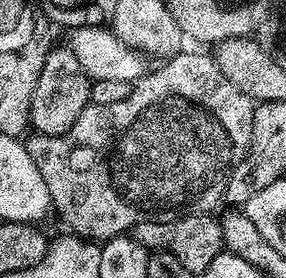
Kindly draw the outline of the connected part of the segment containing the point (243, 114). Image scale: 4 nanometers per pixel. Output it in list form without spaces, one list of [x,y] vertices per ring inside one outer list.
[[[177,53],[161,65],[157,71],[149,70],[140,76],[132,84],[132,91],[125,99],[110,101],[110,105],[89,102],[82,109],[70,129],[66,129],[61,135],[37,135],[29,134],[26,139],[28,153],[33,164],[41,175],[41,180],[46,183],[51,199],[51,210],[69,227],[71,234],[83,237],[89,241],[107,241],[116,235],[125,234],[129,229],[135,228],[136,224],[143,219],[174,219],[182,215],[199,215],[211,212],[212,206],[218,204],[224,197],[224,186],[234,169],[244,160],[248,154],[248,148],[252,146],[252,108],[254,100],[242,89],[230,85],[226,77],[218,69],[215,58],[206,55],[184,55]]]

